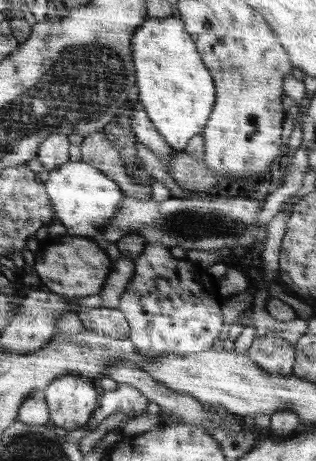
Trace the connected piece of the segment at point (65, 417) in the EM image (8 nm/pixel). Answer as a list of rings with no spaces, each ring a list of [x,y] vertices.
[[[63,376],[49,387],[46,396],[52,423],[69,432],[87,427],[100,408],[101,392],[88,377]]]

